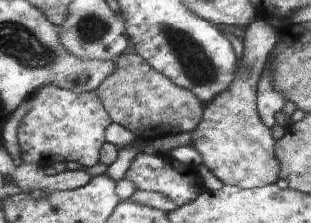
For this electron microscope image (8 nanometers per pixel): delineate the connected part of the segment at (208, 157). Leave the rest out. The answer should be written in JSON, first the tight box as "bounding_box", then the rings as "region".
{"bounding_box":[192,18,281,189],"region":[[[257,18],[242,32],[239,47],[238,71],[234,83],[218,95],[212,103],[203,106],[202,121],[192,132],[192,146],[202,155],[202,164],[224,185],[242,189],[276,184],[281,178],[281,166],[274,151],[276,140],[272,129],[266,127],[257,111],[257,85],[264,71],[266,59],[280,41],[276,25]]]}

